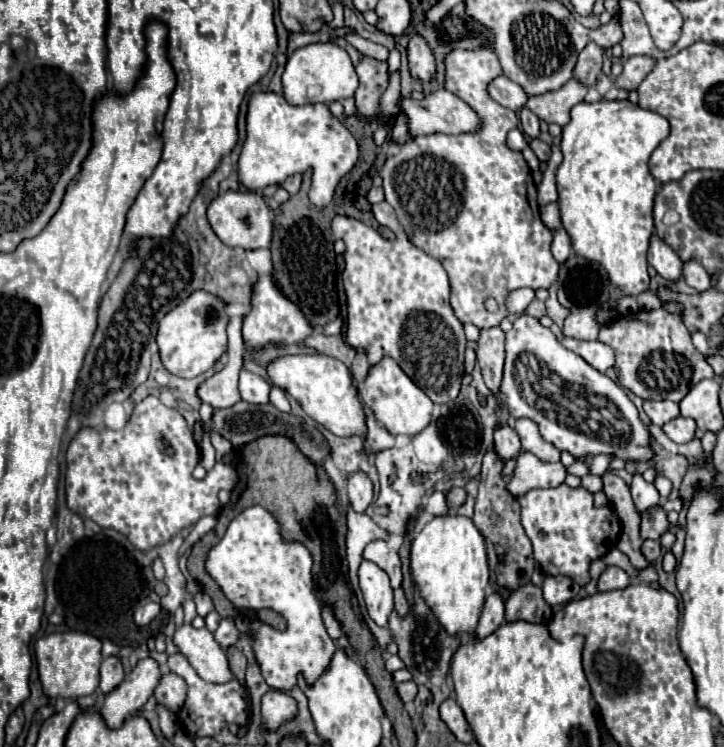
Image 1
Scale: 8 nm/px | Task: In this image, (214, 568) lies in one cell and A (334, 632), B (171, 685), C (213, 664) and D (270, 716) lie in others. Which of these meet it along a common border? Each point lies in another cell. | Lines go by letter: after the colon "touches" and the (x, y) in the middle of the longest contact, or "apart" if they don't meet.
A: touches (325, 626)
B: apart
C: apart
D: touches (279, 689)

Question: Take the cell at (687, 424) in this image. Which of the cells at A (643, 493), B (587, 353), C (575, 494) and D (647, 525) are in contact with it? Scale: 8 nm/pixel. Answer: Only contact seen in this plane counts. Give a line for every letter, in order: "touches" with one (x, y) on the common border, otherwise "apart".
A: apart
B: apart
C: apart
D: apart

